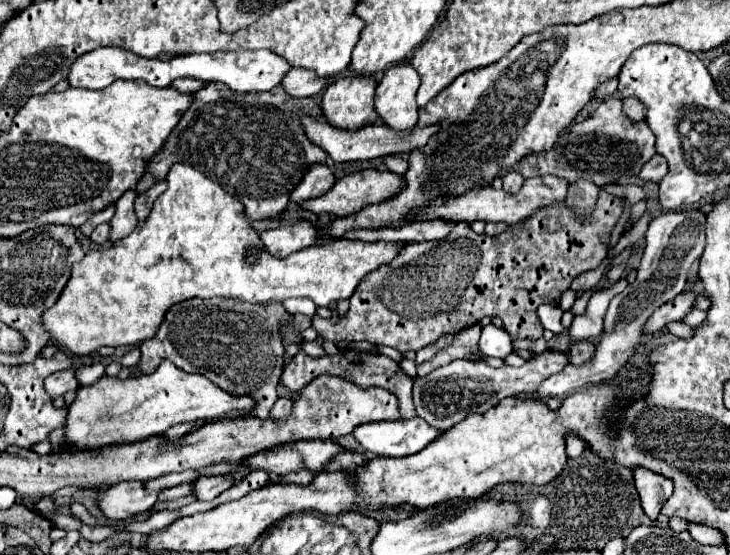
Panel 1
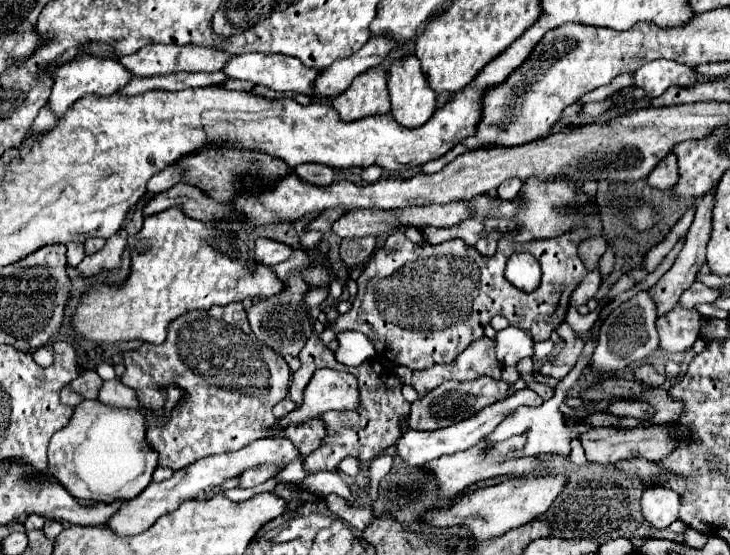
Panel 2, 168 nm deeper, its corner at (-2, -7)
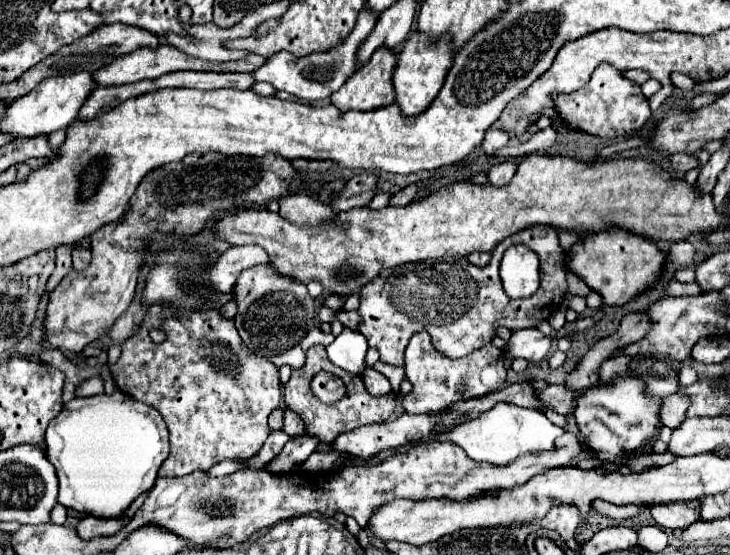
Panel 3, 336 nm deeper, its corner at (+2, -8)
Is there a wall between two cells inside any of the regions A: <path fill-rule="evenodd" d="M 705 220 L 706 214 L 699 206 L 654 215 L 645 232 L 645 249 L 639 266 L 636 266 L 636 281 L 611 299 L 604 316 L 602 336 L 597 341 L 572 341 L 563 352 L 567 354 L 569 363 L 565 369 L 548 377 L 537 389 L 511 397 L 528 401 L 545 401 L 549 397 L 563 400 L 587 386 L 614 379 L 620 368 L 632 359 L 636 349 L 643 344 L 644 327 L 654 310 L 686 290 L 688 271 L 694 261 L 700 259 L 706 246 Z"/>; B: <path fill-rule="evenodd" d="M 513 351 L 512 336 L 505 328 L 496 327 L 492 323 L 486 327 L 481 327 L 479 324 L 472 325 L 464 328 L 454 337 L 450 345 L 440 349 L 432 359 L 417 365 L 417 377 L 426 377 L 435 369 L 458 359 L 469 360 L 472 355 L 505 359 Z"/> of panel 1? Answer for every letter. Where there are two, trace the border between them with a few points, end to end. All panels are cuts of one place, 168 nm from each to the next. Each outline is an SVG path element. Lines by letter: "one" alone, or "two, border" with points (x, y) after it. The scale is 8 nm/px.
A: two, border (596, 341), (591, 357), (584, 364), (569, 364)
B: two, border (483, 327), (477, 344), (479, 350), (485, 356)

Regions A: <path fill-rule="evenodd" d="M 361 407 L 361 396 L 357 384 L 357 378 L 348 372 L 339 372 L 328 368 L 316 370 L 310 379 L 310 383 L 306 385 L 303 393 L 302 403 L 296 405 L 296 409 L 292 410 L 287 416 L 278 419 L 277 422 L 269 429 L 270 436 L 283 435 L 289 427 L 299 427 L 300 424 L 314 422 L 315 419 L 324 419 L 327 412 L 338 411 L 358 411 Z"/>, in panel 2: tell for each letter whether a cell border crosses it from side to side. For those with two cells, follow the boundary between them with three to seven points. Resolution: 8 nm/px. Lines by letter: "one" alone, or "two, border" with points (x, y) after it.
A: one

